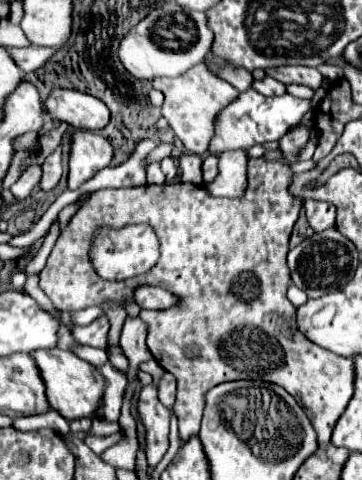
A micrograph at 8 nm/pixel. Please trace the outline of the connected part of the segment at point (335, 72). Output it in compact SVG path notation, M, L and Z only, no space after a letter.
M327 63L318 66L317 69L321 72L321 74L323 74L331 81L338 80L339 78L344 78L343 71L339 66L335 66Z

